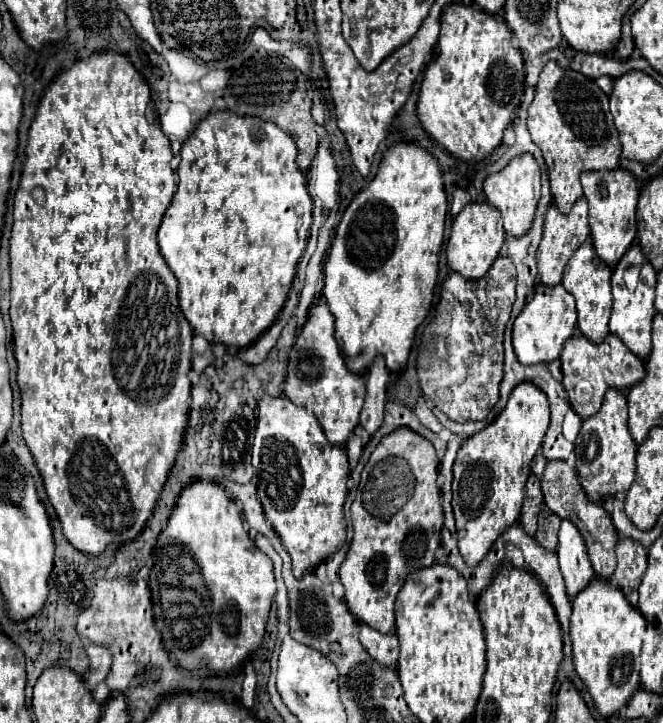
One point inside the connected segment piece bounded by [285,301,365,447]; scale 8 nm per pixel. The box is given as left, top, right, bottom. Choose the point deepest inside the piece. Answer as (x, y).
(317, 379)

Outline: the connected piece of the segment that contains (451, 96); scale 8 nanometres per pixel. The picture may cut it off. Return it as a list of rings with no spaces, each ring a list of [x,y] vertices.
[[[453,3],[447,5],[441,15],[441,35],[435,47],[433,61],[425,69],[425,77],[419,91],[417,115],[421,127],[453,157],[463,161],[481,161],[489,157],[503,139],[503,131],[515,119],[521,105],[525,85],[525,69],[521,51],[513,45],[513,33],[507,23],[477,5]]]

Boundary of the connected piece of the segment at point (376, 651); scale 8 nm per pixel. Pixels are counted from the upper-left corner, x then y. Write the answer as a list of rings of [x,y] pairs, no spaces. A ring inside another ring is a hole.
[[[361,623],[359,629],[359,641],[363,649],[379,663],[385,665],[385,669],[397,669],[399,661],[399,643],[395,633],[379,633],[373,627]]]

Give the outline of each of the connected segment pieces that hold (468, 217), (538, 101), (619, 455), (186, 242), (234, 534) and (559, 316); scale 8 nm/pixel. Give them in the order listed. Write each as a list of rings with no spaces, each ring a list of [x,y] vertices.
[[[471,203],[453,221],[447,243],[447,263],[453,271],[459,271],[459,275],[467,277],[469,281],[475,281],[479,277],[485,277],[485,273],[491,269],[493,261],[501,251],[503,241],[505,241],[505,229],[501,213],[489,207],[487,203]]]
[[[549,61],[539,75],[535,99],[529,107],[527,127],[533,143],[541,149],[549,169],[553,203],[561,213],[569,213],[575,201],[583,199],[579,175],[583,171],[611,171],[619,167],[621,145],[613,117],[609,113],[609,97],[585,75],[563,69]]]
[[[611,389],[605,393],[605,401],[601,409],[583,421],[581,431],[575,441],[577,455],[577,475],[591,503],[601,503],[607,497],[615,497],[617,493],[627,493],[635,479],[635,455],[637,447],[631,439],[627,427],[627,399],[623,391]]]
[[[213,111],[209,113],[189,135],[189,139],[183,143],[181,149],[181,163],[177,167],[179,173],[179,185],[177,193],[163,217],[163,223],[159,227],[159,247],[161,253],[167,261],[167,265],[173,269],[177,281],[179,281],[179,301],[181,301],[181,311],[191,323],[193,331],[197,335],[203,335],[209,343],[221,343],[227,347],[247,347],[249,343],[255,343],[257,337],[261,337],[277,319],[279,311],[283,309],[291,283],[297,273],[297,265],[301,261],[301,255],[307,247],[307,235],[311,227],[311,195],[307,191],[307,179],[299,171],[297,163],[297,147],[291,135],[283,133],[279,127],[275,127],[271,121],[263,121],[259,117],[239,117],[231,111]]]
[[[211,481],[187,485],[177,499],[167,527],[157,539],[151,569],[155,625],[169,655],[187,671],[201,671],[207,665],[207,671],[217,675],[233,673],[261,647],[275,591],[277,583],[271,559],[251,541],[241,511],[227,497],[225,487]]]
[[[537,285],[533,297],[527,301],[513,325],[513,349],[523,365],[551,363],[559,359],[563,343],[575,335],[577,329],[577,309],[575,299],[565,291],[563,285],[547,287]]]

